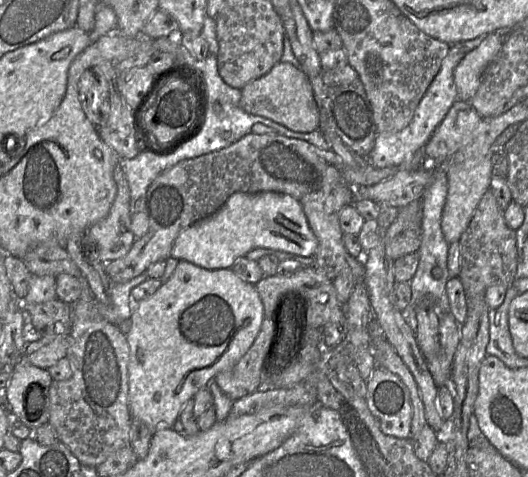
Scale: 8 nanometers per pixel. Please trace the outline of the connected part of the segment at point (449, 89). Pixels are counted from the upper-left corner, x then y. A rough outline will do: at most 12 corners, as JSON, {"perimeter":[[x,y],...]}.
{"perimeter":[[488,35],[450,45],[407,127],[377,134],[368,162],[410,164],[459,100],[454,70]]}

